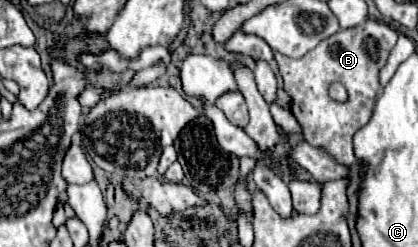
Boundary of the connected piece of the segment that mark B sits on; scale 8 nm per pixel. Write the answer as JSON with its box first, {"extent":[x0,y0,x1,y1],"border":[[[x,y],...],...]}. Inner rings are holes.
{"extent":[274,20,398,164],"border":[[[366,20],[354,28],[336,32],[334,36],[322,40],[314,50],[294,60],[284,54],[274,54],[280,74],[284,78],[284,90],[292,98],[292,114],[304,130],[304,138],[310,146],[322,148],[340,164],[356,164],[352,150],[352,136],[362,128],[374,110],[374,98],[380,90],[378,72],[386,64],[392,48],[396,46],[398,32],[384,22]],[[332,82],[344,84],[348,100],[336,102],[330,98],[328,88]]]}

